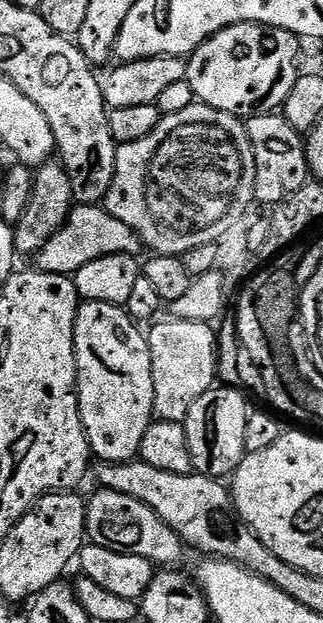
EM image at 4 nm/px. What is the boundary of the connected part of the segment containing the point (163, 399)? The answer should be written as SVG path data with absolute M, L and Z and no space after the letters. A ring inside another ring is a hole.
M172 318L163 320L154 323L150 327L154 328L148 329L147 332L149 349L151 350L151 374L153 375L153 385L155 386L153 414L157 420L166 420L167 422L179 424L187 418L191 406L195 406L195 402L199 402L199 398L203 398L203 394L207 394L218 379L217 333L213 324L183 322Z

